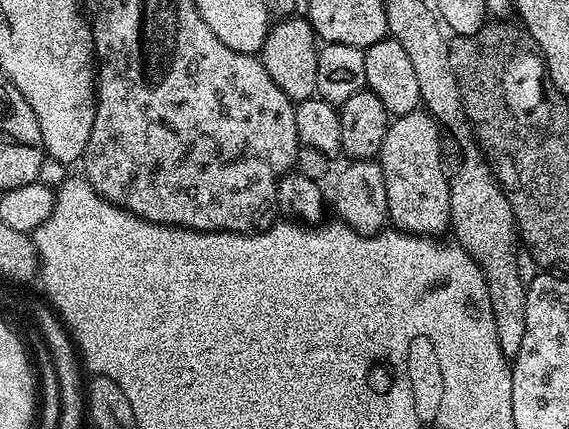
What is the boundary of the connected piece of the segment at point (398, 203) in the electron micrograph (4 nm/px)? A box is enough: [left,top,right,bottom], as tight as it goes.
[378,108,452,236]

